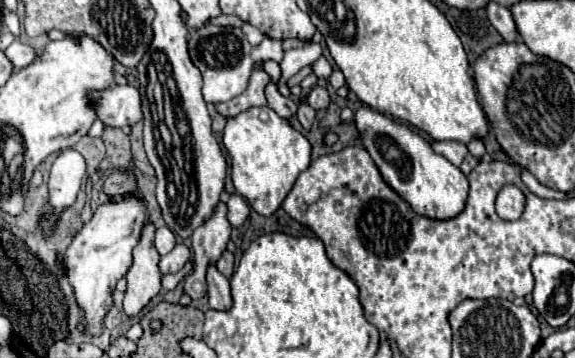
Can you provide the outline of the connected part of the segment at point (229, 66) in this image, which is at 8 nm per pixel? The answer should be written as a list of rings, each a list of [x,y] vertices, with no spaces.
[[[205,25],[201,29],[191,29],[189,33],[189,55],[193,63],[203,73],[203,97],[207,103],[223,103],[247,89],[251,71],[259,61],[273,60],[278,63],[283,59],[281,41],[266,36],[257,47],[247,43],[247,37],[239,27],[219,27]]]

